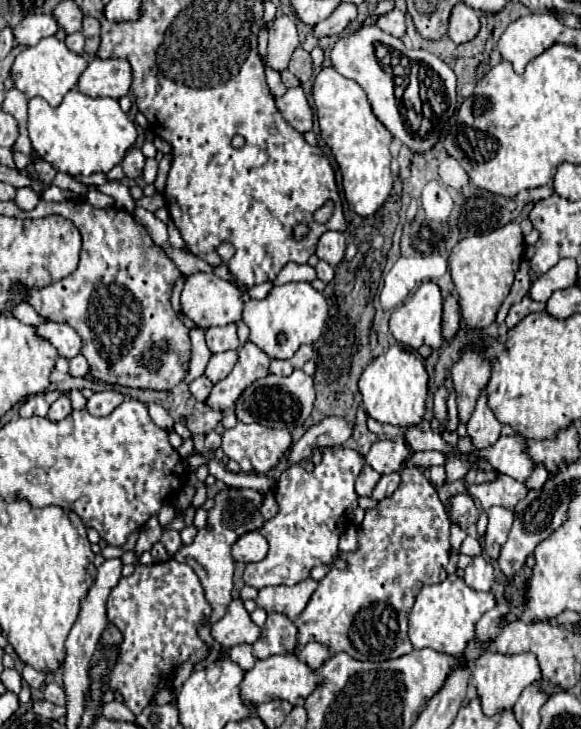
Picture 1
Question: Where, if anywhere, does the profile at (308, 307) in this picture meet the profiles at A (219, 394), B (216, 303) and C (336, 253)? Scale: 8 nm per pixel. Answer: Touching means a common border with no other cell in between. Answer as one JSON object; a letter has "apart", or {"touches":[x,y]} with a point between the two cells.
{"A":{"touches":[260,348]},"B":{"touches":[241,310]},"C":"apart"}

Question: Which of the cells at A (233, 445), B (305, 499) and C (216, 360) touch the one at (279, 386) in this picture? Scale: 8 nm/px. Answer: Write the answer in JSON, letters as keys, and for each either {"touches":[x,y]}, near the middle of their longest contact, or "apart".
{"A":{"touches":[265,425]},"B":"apart","C":"apart"}

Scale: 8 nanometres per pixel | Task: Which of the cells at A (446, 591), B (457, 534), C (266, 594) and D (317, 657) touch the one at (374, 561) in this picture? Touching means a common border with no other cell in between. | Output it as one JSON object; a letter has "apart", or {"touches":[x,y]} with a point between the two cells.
{"A":{"touches":[411,608]},"B":{"touches":[449,536]},"C":{"touches":[307,602]},"D":{"touches":[318,642]}}

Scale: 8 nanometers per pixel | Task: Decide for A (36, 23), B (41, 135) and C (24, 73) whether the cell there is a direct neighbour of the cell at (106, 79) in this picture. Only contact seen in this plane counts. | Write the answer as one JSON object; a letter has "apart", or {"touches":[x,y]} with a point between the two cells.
{"A":"apart","B":{"touches":[95,97]},"C":{"touches":[82,73]}}

